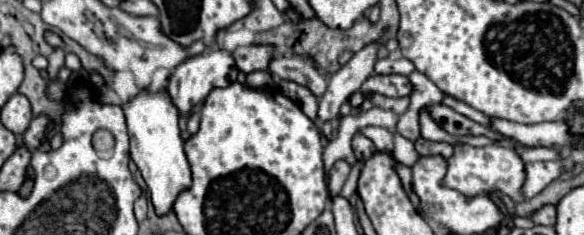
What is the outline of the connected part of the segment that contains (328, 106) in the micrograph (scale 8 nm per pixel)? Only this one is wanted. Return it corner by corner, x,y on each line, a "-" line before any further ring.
376,43
366,45
362,51
354,53
354,57
338,73
334,73
330,77
328,89
322,95
322,99
320,99
320,109
318,109
320,121
334,119
338,115
338,111
340,111
340,105
344,101
348,101
352,93
360,91
362,83
374,71
376,53
378,53
378,45

